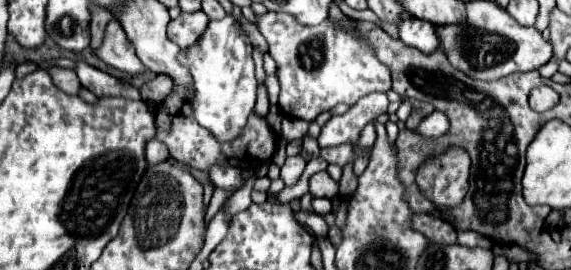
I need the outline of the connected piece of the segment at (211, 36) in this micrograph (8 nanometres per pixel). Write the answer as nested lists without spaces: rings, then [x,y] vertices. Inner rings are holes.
[[[233,17],[211,21],[205,29],[205,35],[201,35],[195,45],[181,49],[179,59],[189,69],[197,89],[193,103],[195,119],[219,141],[237,139],[247,123],[247,117],[253,113],[257,91],[255,65],[251,59],[251,43],[247,33]]]

